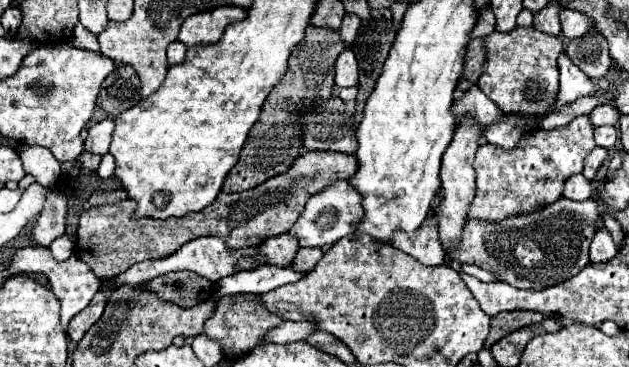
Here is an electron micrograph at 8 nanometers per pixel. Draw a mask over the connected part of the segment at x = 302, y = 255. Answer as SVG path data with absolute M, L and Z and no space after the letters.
M299 248L291 268L297 272L309 272L315 268L315 264L319 262L319 258L323 256L321 248Z

